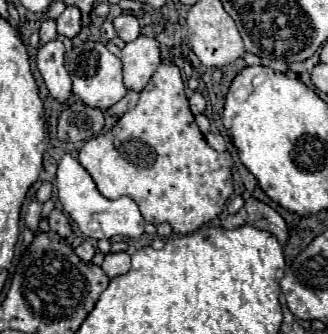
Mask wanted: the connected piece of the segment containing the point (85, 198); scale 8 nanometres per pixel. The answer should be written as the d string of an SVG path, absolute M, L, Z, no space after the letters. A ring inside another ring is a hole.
M72 155L62 157L58 171L56 171L56 187L58 187L58 199L64 207L64 213L70 215L70 219L78 225L78 229L84 237L110 239L114 235L124 235L124 237L136 239L144 233L146 221L144 221L136 201L130 197L120 197L120 199L110 201L104 195L100 195L92 177L88 175L88 171Z

